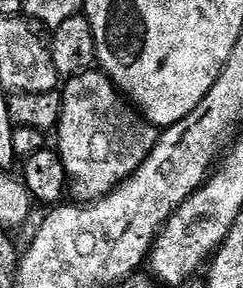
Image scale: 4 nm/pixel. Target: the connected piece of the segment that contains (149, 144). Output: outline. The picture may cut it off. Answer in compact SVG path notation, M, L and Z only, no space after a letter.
M89 70L71 77L63 85L62 99L64 105L60 111L58 125L58 133L60 132L58 153L61 162L64 163L67 177L71 180L71 195L76 195L75 199L80 202L101 200L135 175L139 167L155 153L152 151L156 148L158 129L125 99L120 89L112 83L112 79L100 70Z

